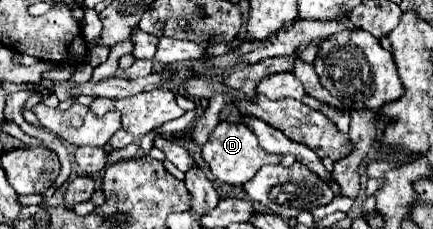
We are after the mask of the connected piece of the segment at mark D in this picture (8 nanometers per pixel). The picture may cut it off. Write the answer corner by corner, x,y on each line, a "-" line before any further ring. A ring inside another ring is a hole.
219,122
215,126
215,130
211,132
207,144
203,146
203,160
209,164
213,176
225,184
245,184
249,182
257,170
265,164
273,164
275,156
265,152
259,142
257,136
245,126
245,124
235,124
235,122

